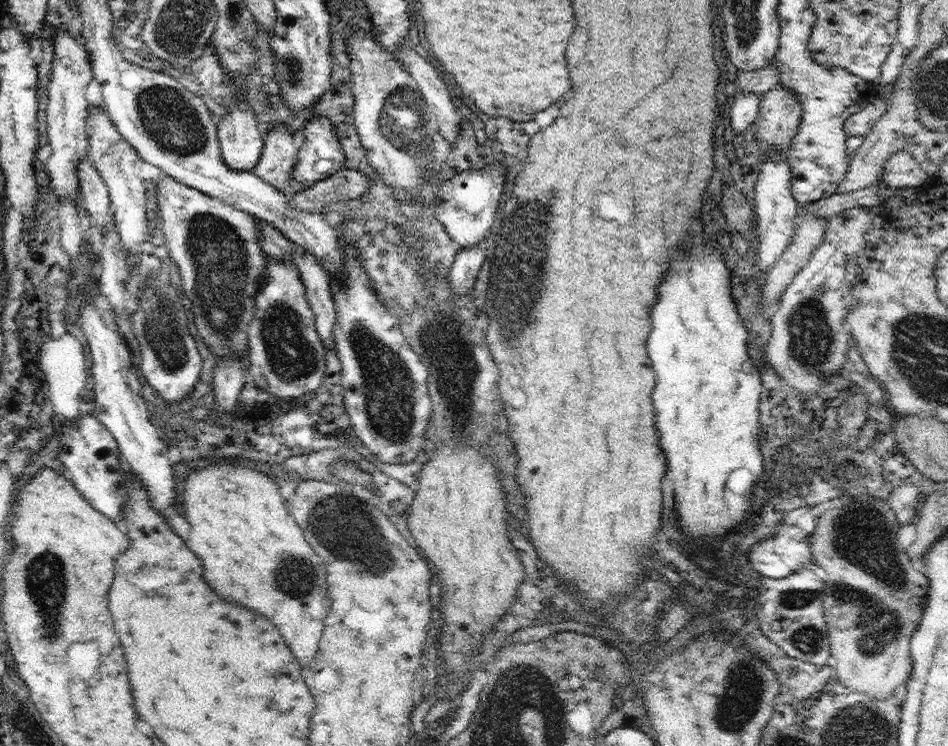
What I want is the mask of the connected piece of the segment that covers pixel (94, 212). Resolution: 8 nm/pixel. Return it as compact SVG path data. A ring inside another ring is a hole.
M80 160L77 171L80 179L79 197L90 214L92 226L96 226L96 230L104 234L113 218L109 190L96 168L90 166L87 161Z

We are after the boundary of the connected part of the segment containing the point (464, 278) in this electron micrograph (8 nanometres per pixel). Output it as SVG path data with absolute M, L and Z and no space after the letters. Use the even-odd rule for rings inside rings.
M481 241L474 248L462 248L455 254L453 264L447 272L450 290L456 297L466 297L472 292L476 274L480 272L480 266L484 264L484 242Z

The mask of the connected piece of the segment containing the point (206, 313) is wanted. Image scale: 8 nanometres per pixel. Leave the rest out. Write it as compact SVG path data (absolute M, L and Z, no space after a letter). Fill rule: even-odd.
M158 176L154 178L156 181L156 194L159 206L159 218L161 219L160 226L162 232L164 232L165 245L168 249L170 258L178 266L180 272L180 278L182 279L181 292L184 294L184 298L192 303L192 310L189 314L192 316L194 326L198 331L198 335L204 341L204 344L210 348L210 352L214 354L220 361L243 361L246 365L250 365L248 359L248 332L250 324L254 321L256 315L256 292L260 290L260 286L266 282L266 274L268 274L268 256L260 247L260 223L258 223L258 217L254 217L253 214L248 211L240 210L238 207L230 206L221 200L212 198L207 194L202 194L200 190L190 188L182 184L182 182L176 182L171 176Z

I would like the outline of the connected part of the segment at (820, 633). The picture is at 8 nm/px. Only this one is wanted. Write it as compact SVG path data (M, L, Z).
M800 568L787 578L761 577L754 611L760 630L790 658L822 666L832 661L829 635L824 625L824 581L812 570Z

